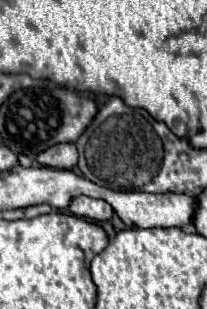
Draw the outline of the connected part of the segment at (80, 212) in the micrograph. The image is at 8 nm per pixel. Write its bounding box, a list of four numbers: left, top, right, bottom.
[68,196,112,222]

